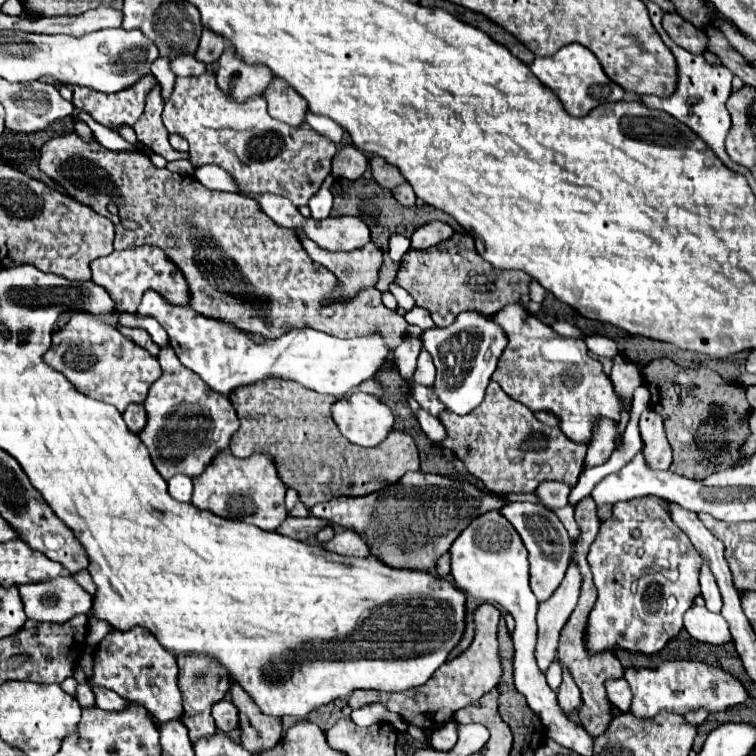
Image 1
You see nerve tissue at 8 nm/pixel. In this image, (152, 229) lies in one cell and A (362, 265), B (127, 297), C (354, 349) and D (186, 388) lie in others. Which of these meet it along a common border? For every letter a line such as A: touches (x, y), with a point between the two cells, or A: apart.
A: touches (331, 272)
B: touches (173, 264)
C: touches (332, 335)
D: apart

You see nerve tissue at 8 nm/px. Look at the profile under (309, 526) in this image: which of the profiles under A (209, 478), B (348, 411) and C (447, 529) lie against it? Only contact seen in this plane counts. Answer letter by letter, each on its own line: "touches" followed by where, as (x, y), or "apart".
A: touches (282, 522)
B: apart
C: touches (320, 518)

